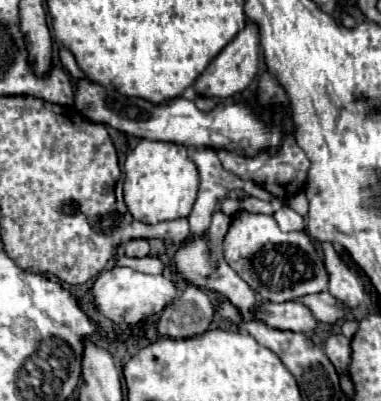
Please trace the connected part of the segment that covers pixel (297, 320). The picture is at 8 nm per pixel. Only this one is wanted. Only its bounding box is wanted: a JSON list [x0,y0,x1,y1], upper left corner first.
[257,300,317,332]

